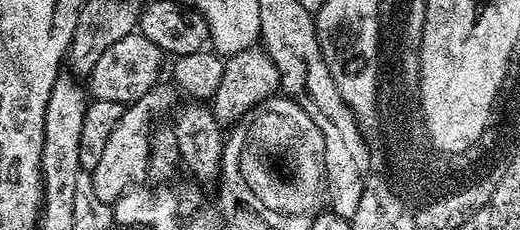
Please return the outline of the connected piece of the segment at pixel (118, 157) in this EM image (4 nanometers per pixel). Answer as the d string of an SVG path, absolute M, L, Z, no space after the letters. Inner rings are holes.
M156 90L145 94L124 111L121 122L117 122L117 130L113 130L105 146L101 162L97 162L97 170L91 173L93 190L97 190L97 198L101 198L101 202L114 205L120 196L124 196L126 192L132 191L147 180L147 163L153 131L153 124L150 124L151 112L163 112L170 104L170 94Z

